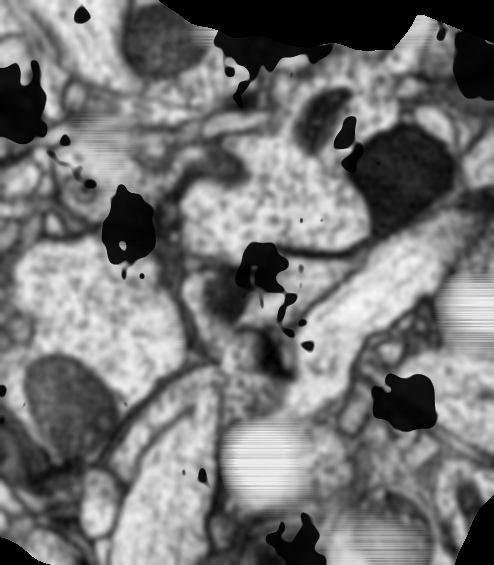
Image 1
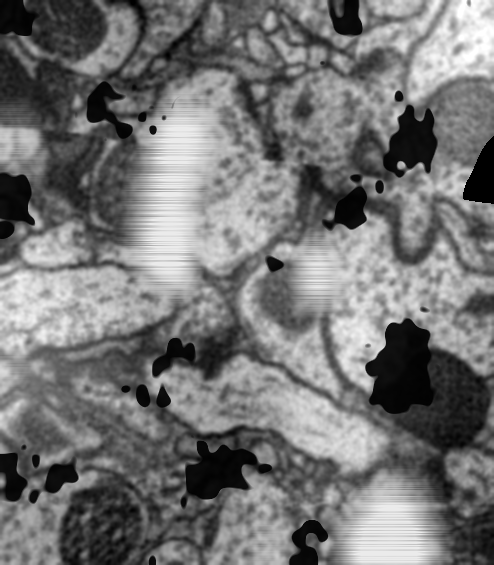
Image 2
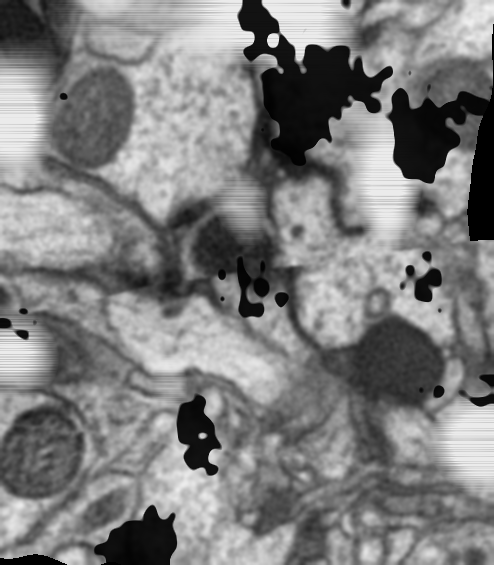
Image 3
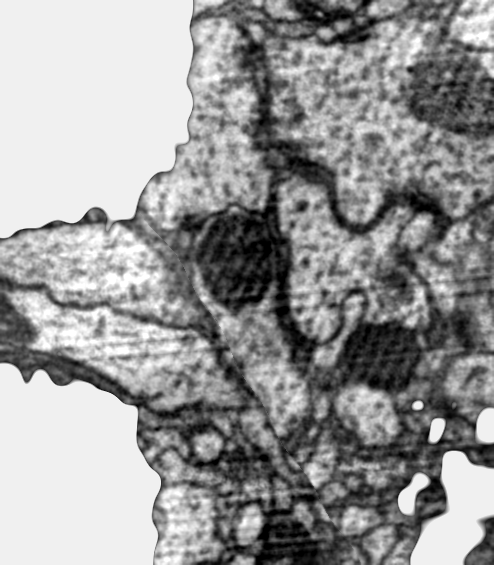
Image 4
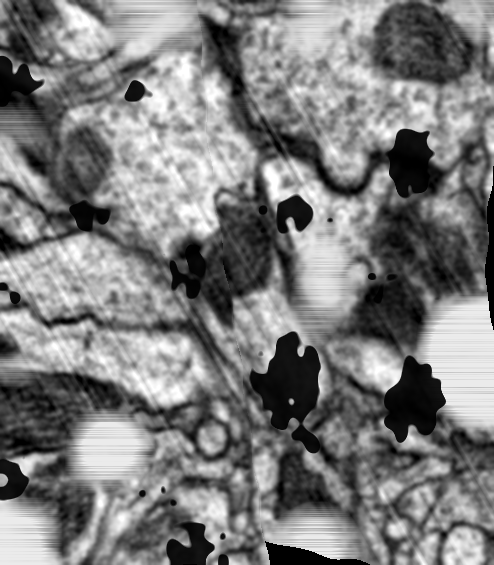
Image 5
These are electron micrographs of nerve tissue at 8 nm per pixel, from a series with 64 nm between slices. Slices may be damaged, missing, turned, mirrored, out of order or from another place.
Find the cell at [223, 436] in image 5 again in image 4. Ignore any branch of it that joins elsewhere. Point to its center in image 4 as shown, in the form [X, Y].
[207, 444]

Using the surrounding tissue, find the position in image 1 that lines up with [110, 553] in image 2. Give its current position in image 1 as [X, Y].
[420, 534]

